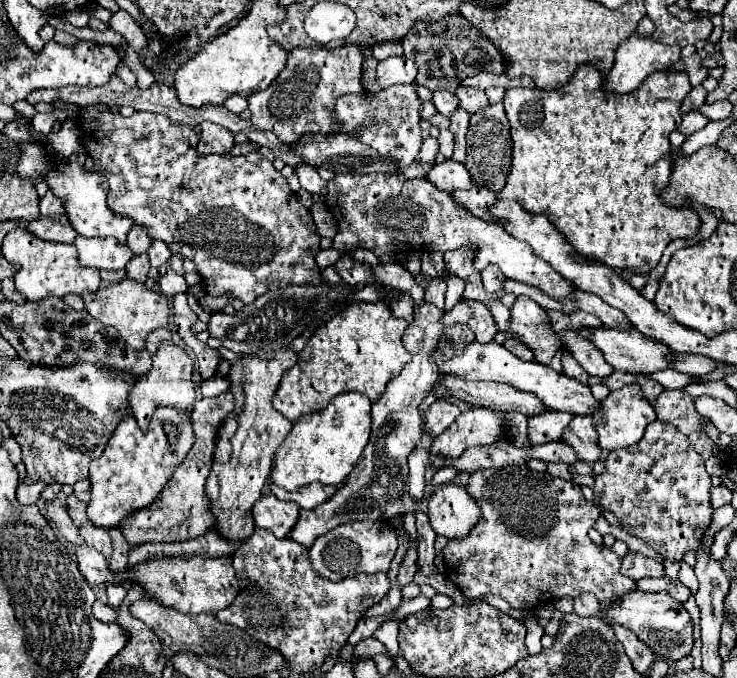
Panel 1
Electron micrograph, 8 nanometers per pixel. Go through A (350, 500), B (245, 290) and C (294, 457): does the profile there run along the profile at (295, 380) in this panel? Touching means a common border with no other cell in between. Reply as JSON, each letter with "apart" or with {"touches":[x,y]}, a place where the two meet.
{"A":{"touches":[401,368]},"B":"apart","C":{"touches":[332,399]}}

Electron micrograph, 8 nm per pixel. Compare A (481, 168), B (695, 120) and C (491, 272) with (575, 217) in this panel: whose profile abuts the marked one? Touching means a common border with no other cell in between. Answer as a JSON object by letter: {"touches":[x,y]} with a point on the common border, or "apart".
{"A":{"touches":[512,147]},"B":{"touches":[681,121]},"C":"apart"}

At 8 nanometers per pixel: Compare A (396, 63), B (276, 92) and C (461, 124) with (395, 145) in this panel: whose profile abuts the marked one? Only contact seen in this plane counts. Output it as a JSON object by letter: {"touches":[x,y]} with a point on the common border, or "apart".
{"A":{"touches":[398,83]},"B":{"touches":[334,105]},"C":"apart"}

